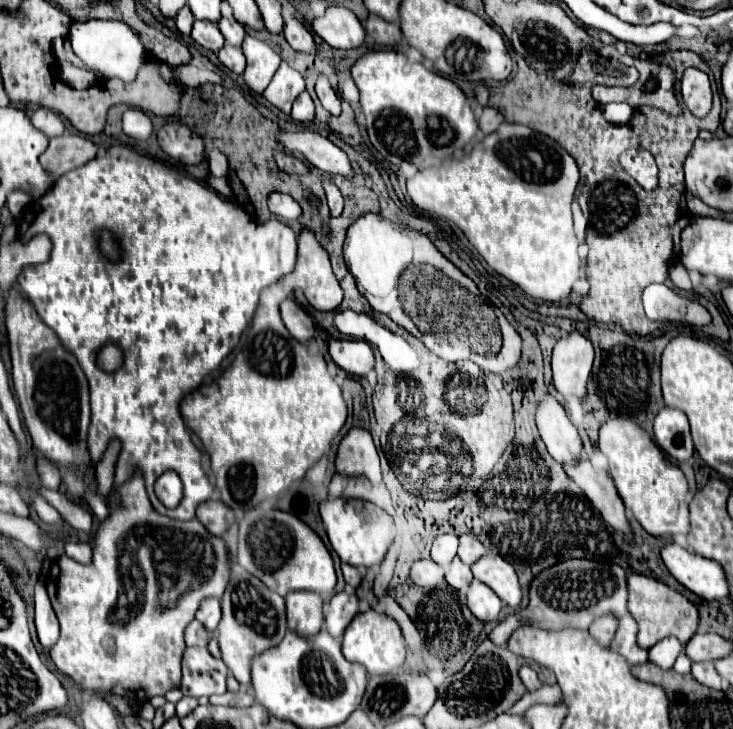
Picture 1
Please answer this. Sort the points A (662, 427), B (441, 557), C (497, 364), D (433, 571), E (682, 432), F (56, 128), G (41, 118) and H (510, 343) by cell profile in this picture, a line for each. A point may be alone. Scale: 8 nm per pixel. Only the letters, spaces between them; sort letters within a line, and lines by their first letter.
A E
B
C H
D
F G

